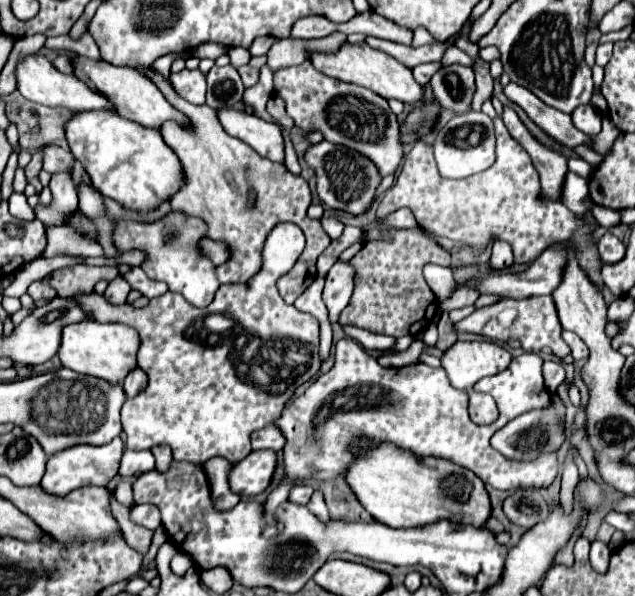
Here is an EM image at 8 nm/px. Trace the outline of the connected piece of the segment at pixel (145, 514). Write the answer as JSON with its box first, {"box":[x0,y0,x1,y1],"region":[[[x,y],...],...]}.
{"box":[131,504,161,530],"region":[[[141,504],[141,506],[135,506],[133,508],[131,520],[135,524],[139,524],[139,526],[145,526],[149,530],[155,530],[161,524],[161,514],[159,514],[157,506],[153,506],[153,504]]]}

